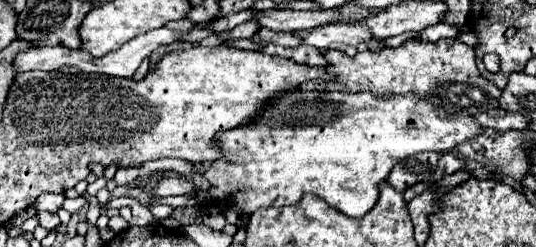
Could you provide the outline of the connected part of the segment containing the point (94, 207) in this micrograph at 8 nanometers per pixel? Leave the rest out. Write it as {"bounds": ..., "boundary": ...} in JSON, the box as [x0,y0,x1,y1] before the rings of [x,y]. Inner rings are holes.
{"bounds":[81,191,101,225],"boundary":[[[86,191],[81,194],[87,199],[89,203],[89,209],[86,214],[86,221],[91,225],[96,225],[98,218],[100,217],[101,205],[96,196],[89,195]]]}

